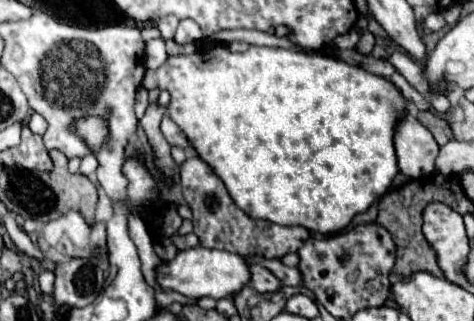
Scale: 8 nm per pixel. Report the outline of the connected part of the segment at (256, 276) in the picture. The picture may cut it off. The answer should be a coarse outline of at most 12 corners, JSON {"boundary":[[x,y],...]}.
{"boundary":[[251,264],[251,286],[257,292],[277,292],[281,282]]}

